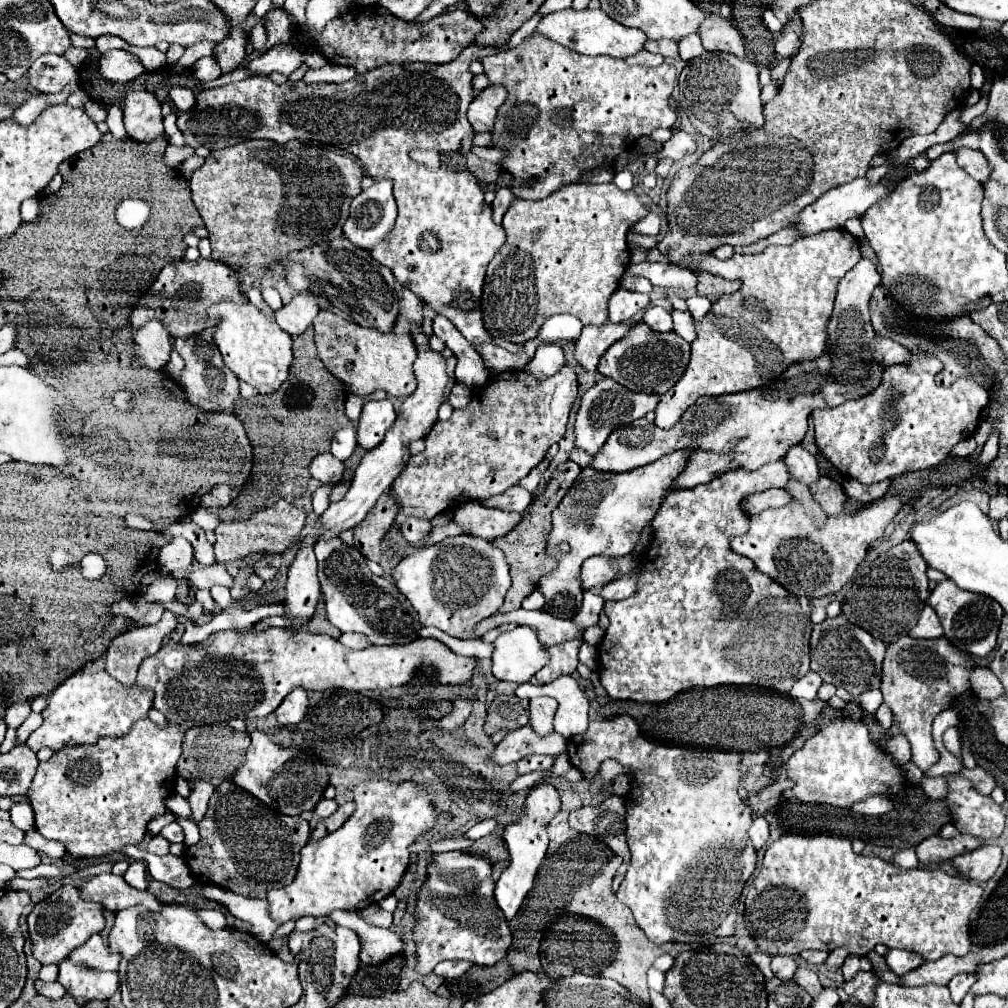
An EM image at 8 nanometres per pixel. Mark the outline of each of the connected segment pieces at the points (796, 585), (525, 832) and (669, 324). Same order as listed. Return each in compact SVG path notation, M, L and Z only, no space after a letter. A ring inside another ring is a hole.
M903 490L897 494L883 496L871 504L861 506L857 512L839 516L829 516L825 526L817 526L813 518L805 512L805 506L799 498L793 498L781 508L767 508L749 518L749 530L743 536L733 536L729 540L731 550L749 558L755 568L771 576L777 584L783 584L795 596L823 598L837 594L853 576L855 568L863 562L871 542L883 536L885 528L897 512L911 500Z
M549 780L549 782L535 784L535 788L531 788L531 792L525 800L525 806L527 806L525 816L517 824L507 826L505 832L503 832L503 840L505 840L507 850L509 850L509 866L501 872L501 878L495 884L495 900L497 900L499 908L503 910L507 920L511 920L519 912L525 896L533 888L537 870L539 870L539 866L541 866L541 862L547 854L547 842L549 840L547 840L545 826L559 812L559 806L561 806L559 794L553 786L553 782Z
M649 306L647 312L643 314L643 322L655 332L671 332L673 330L673 320L671 320L669 310L659 308L659 306Z

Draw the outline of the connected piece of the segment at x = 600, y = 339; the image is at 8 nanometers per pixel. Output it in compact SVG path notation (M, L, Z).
M605 322L601 326L585 326L579 340L577 340L577 346L575 346L575 358L577 362L595 372L597 370L597 364L599 364L599 358L605 354L605 350L621 340L635 324L611 324L611 322Z

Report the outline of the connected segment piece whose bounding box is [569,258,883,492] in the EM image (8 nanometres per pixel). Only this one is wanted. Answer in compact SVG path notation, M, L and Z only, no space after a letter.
M861 258L841 278L835 310L829 322L827 350L815 362L799 362L789 366L775 382L767 384L767 388L725 396L703 396L691 408L687 408L679 422L669 430L661 430L655 424L647 424L645 418L639 418L623 428L613 430L597 456L589 458L587 452L573 448L569 458L581 468L591 466L595 470L619 474L647 466L675 450L687 450L687 466L667 492L707 484L733 468L743 466L747 470L757 470L771 460L783 458L793 444L803 440L807 432L807 418L815 408L835 408L845 400L861 398L879 386L883 368L879 368L881 364L877 364L869 352L869 344L875 336L869 320L869 292L873 292L879 282L881 276L869 258Z

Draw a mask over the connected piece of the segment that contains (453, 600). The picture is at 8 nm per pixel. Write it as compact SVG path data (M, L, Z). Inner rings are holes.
M451 536L429 550L403 558L393 568L393 580L417 610L423 626L435 626L455 638L483 618L493 616L511 586L509 564L503 552L477 536Z

